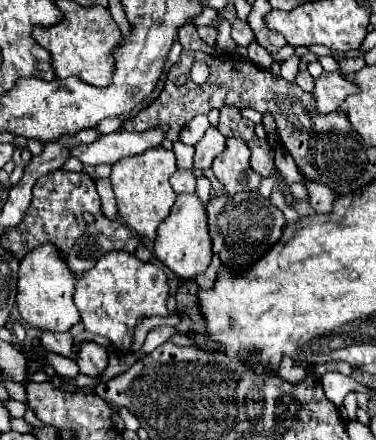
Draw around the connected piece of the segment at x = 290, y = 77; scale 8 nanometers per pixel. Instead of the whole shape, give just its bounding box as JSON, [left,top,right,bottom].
[280,56,300,82]

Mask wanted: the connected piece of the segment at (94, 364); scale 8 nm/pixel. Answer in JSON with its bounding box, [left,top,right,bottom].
[76,342,108,376]

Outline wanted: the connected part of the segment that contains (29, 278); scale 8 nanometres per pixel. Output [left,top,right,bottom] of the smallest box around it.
[16,244,80,332]

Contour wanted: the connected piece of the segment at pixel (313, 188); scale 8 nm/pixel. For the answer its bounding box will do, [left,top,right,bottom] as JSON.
[304,178,334,212]

